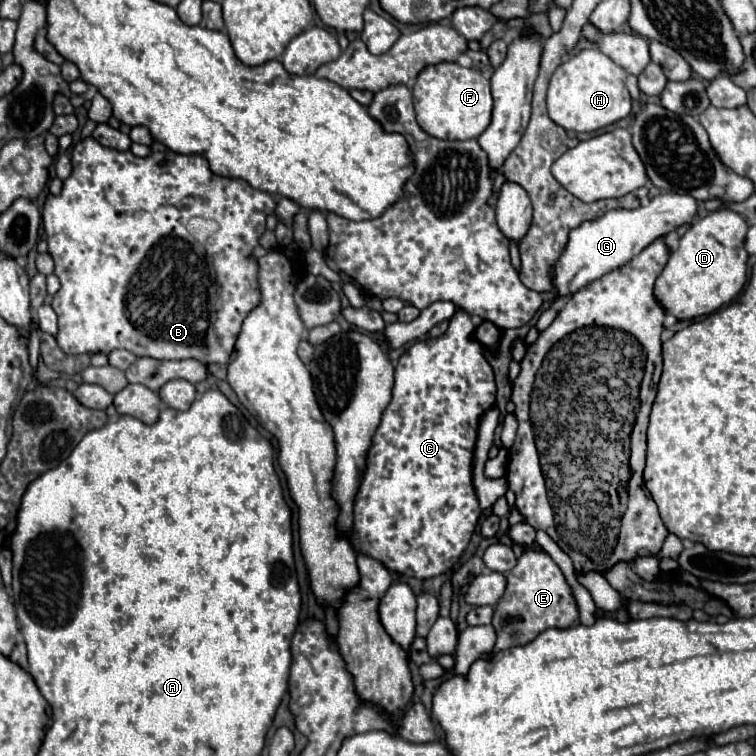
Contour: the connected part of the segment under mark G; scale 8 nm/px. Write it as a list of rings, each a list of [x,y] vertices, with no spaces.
[[[667,192],[657,194],[653,200],[649,200],[645,206],[639,206],[637,210],[611,210],[593,222],[583,222],[569,234],[567,248],[555,264],[553,284],[559,296],[573,294],[579,288],[587,286],[589,282],[601,278],[603,274],[623,266],[657,238],[663,238],[669,232],[685,224],[691,224],[695,220],[695,214],[697,214],[697,200],[693,196]]]

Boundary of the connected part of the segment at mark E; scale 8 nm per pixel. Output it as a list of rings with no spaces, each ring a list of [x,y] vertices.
[[[525,550],[523,556],[517,560],[517,566],[511,568],[505,578],[507,588],[503,592],[503,598],[495,604],[491,620],[497,634],[497,642],[491,652],[481,654],[483,660],[489,660],[499,650],[529,644],[529,640],[535,640],[541,632],[545,632],[545,628],[569,628],[579,616],[573,592],[565,582],[563,572],[547,552]]]

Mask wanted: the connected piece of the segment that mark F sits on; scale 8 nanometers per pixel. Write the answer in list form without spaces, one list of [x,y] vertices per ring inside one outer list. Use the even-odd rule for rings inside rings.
[[[457,62],[427,66],[413,86],[413,104],[419,126],[441,140],[479,138],[489,126],[493,112],[490,81],[477,68],[463,68]]]

